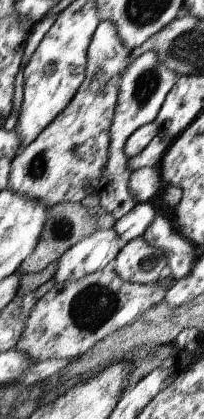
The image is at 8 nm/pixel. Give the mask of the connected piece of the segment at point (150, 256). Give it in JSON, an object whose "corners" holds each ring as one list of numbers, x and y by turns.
{"corners":[[142,237,128,241,113,261,114,270,123,281,154,284,166,272,166,255,149,246]]}

